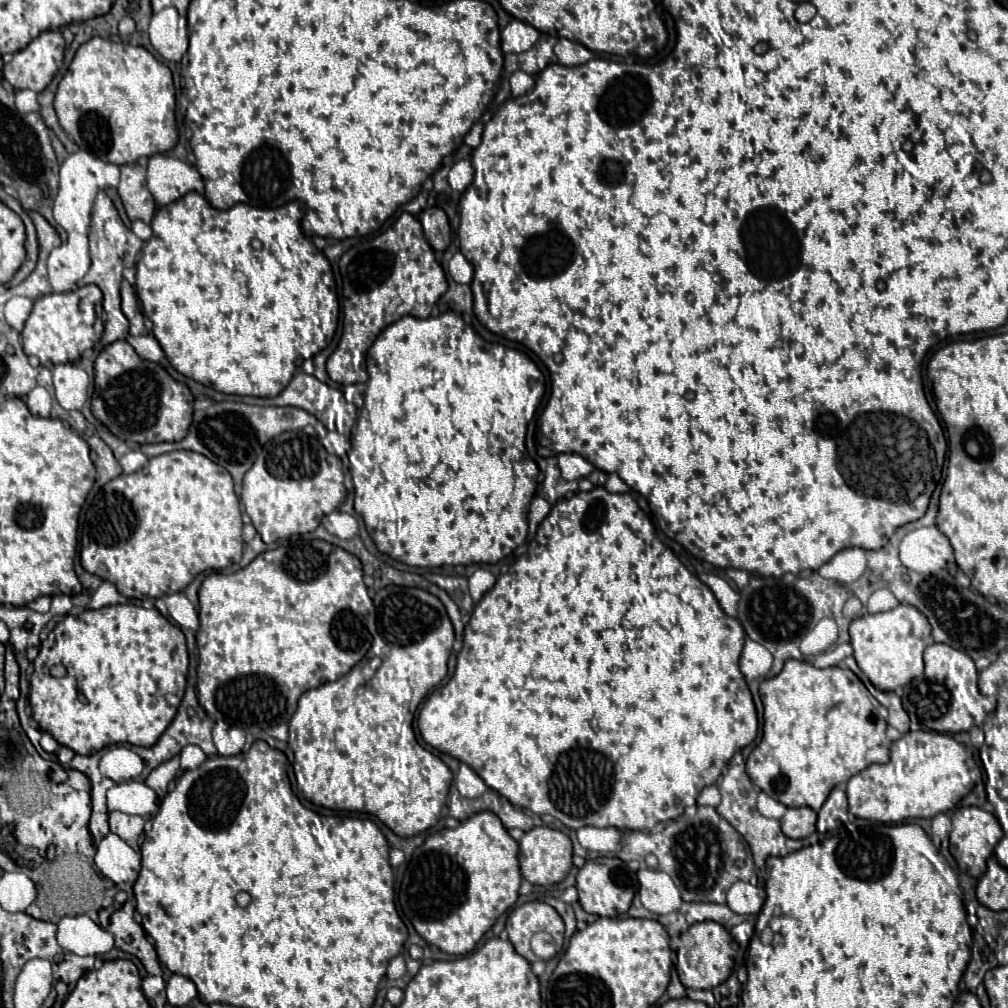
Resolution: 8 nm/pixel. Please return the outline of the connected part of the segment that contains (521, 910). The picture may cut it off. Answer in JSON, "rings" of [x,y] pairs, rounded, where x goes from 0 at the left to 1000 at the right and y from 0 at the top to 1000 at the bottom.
{"rings":[[[525,894],[525,896],[511,900],[503,910],[501,922],[505,926],[505,934],[509,936],[511,943],[519,947],[523,953],[533,951],[525,938],[531,926],[543,924],[547,930],[551,930],[553,939],[559,938],[559,924],[561,924],[559,912],[549,900],[537,894]]]}

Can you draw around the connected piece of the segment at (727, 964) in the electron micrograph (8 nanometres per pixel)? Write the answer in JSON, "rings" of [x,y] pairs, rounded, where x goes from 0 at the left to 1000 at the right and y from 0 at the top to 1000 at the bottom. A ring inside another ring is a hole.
{"rings":[[[709,914],[688,916],[684,924],[668,930],[665,938],[671,945],[671,960],[675,973],[684,981],[707,981],[715,977],[725,967],[727,947],[733,941],[729,932]]]}

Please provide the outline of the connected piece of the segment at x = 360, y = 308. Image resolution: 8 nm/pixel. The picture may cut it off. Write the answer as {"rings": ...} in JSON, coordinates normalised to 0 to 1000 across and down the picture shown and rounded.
{"rings":[[[400,211],[388,227],[374,233],[368,239],[360,239],[344,247],[336,259],[340,275],[340,332],[324,358],[324,370],[330,378],[364,380],[362,350],[384,322],[392,320],[400,313],[426,314],[430,303],[443,289],[443,277],[439,265],[432,257],[432,249],[426,245],[420,233],[418,221]]]}

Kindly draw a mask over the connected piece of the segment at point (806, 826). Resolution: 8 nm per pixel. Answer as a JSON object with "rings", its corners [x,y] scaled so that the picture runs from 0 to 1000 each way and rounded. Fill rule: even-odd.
{"rings":[[[791,801],[781,803],[781,807],[775,813],[775,822],[785,832],[797,832],[809,824],[811,807],[805,801]]]}

